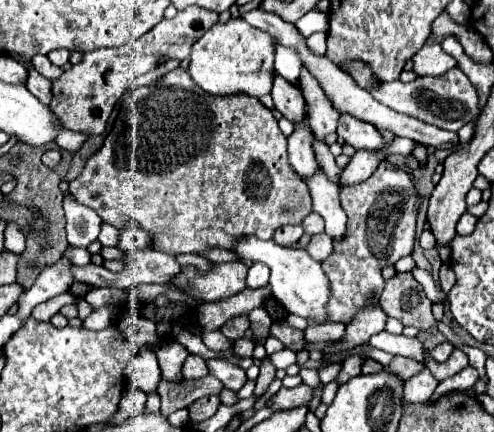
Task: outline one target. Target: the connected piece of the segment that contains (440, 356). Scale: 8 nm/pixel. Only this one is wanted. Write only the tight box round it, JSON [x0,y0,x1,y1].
[430,342,454,362]

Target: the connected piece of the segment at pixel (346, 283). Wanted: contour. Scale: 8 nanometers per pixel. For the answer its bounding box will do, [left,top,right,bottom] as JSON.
[322,162,416,324]

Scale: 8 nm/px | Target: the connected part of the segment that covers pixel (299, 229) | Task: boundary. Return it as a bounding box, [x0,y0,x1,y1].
[274,226,304,246]

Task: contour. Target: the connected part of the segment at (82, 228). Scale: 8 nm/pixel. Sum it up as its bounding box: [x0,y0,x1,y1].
[64,194,102,248]

